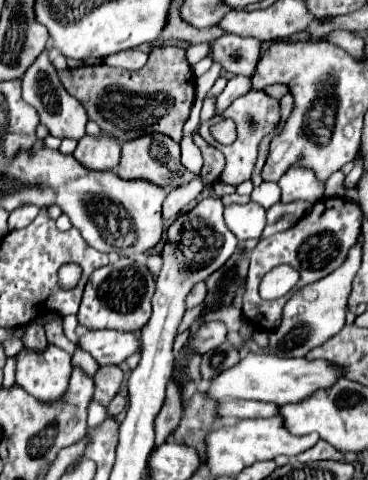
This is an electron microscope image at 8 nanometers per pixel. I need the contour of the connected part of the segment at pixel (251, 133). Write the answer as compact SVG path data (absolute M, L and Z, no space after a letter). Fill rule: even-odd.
M250 91L250 93L246 93L246 95L238 97L238 99L234 99L232 105L230 105L226 111L222 111L220 115L214 115L210 121L206 121L206 123L200 125L198 133L204 137L204 141L206 141L208 145L216 147L218 151L222 151L224 157L226 157L226 167L224 167L224 171L222 171L222 175L220 175L220 181L224 181L224 183L228 183L228 185L240 185L242 181L250 179L252 169L254 169L254 163L256 163L256 155L258 155L258 143L262 141L264 135L268 135L270 131L276 129L278 121L280 121L278 101L272 99L272 97L268 97L264 91ZM222 117L234 119L234 123L236 123L236 127L238 127L238 139L236 139L232 145L228 145L228 147L226 147L226 145L220 145L220 143L210 135L210 125L218 123Z

